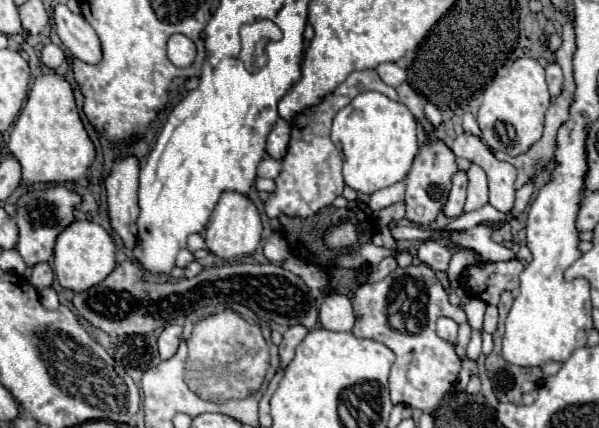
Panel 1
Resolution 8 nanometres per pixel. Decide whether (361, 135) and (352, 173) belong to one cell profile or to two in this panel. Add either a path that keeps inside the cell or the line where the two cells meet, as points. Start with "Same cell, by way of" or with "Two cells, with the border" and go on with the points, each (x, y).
Same cell, by way of (356, 154)

